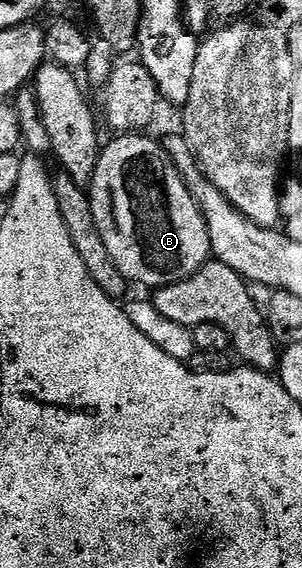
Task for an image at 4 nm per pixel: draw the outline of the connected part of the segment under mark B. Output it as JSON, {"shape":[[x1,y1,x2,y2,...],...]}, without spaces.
{"shape":[[117,135,114,141,104,146,101,150,101,158,95,167,95,175,87,186,89,202,91,203,91,211,95,215,95,227,99,227,99,235,103,235,103,243,107,243,107,251,111,251,111,259,115,259,115,267,119,267,119,271,123,271,126,281,141,285,153,285,152,287,160,287,170,285,171,283,179,283,188,277,194,277,196,273,209,260,213,252,212,241,209,238,209,231,205,216,201,214,201,208,197,205,188,185,181,177,181,173,173,165,173,159,169,156,169,150,164,144,161,145,157,141,152,141,147,135]]}

